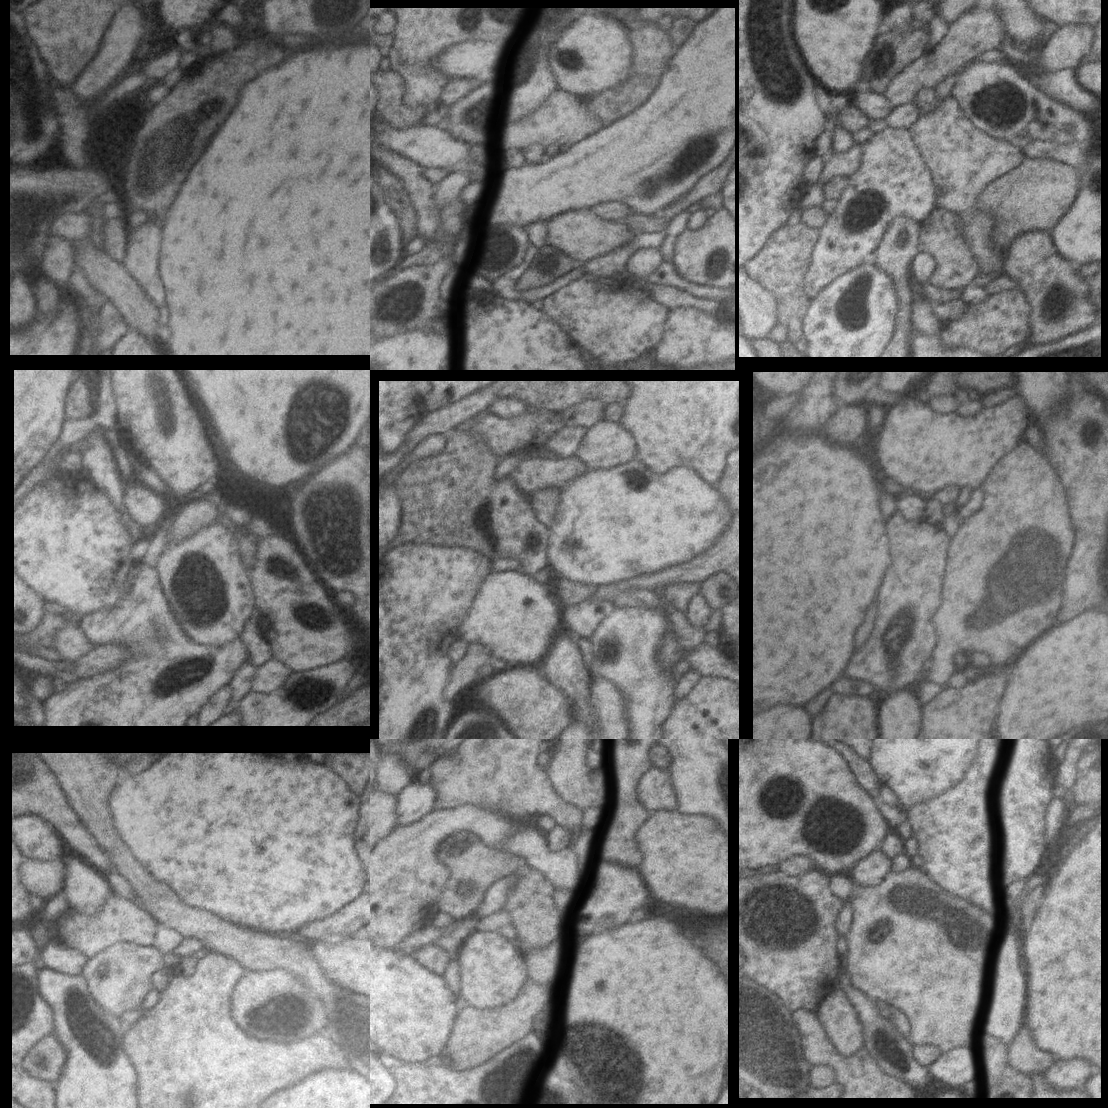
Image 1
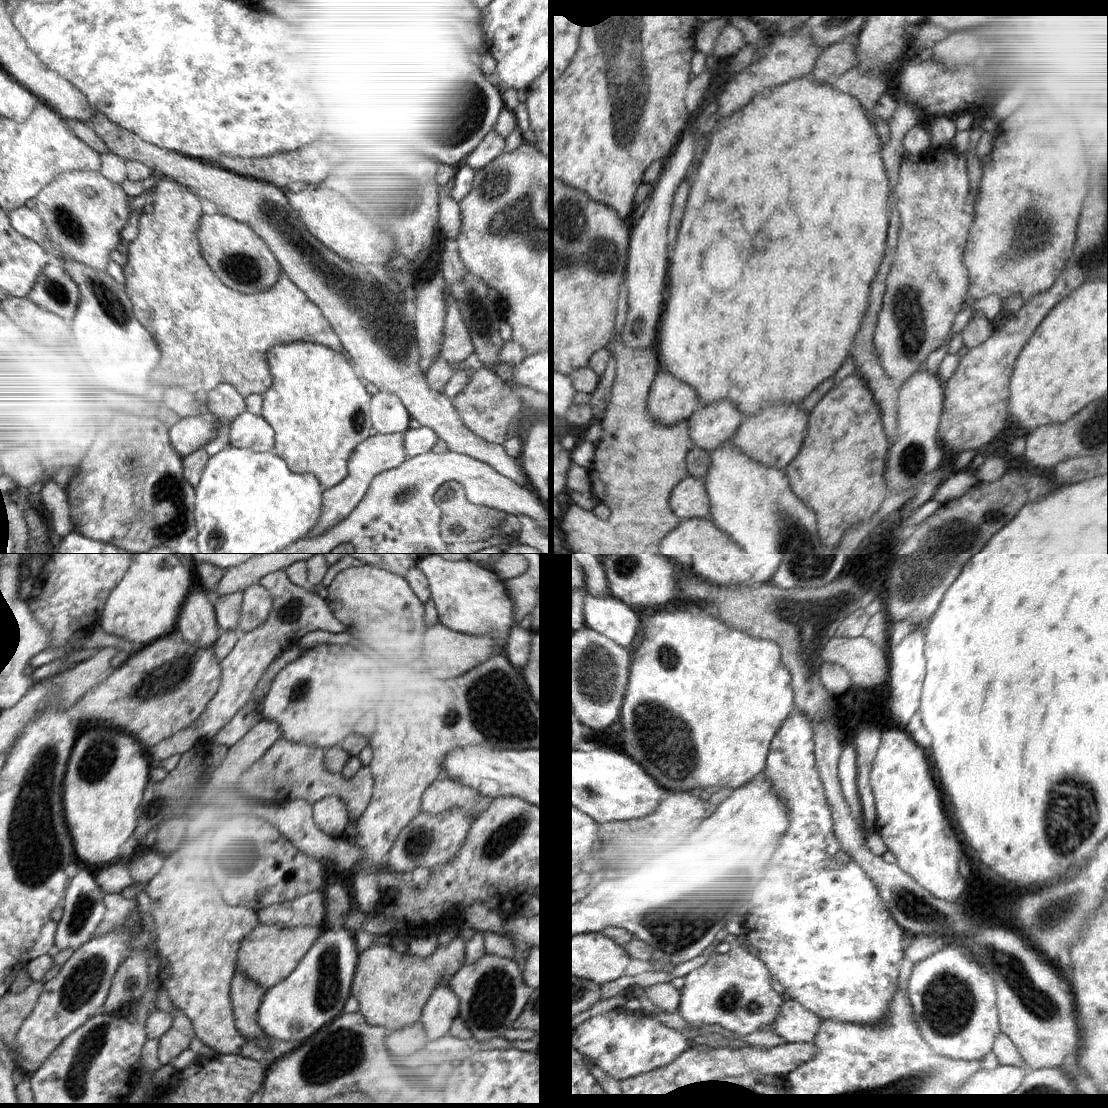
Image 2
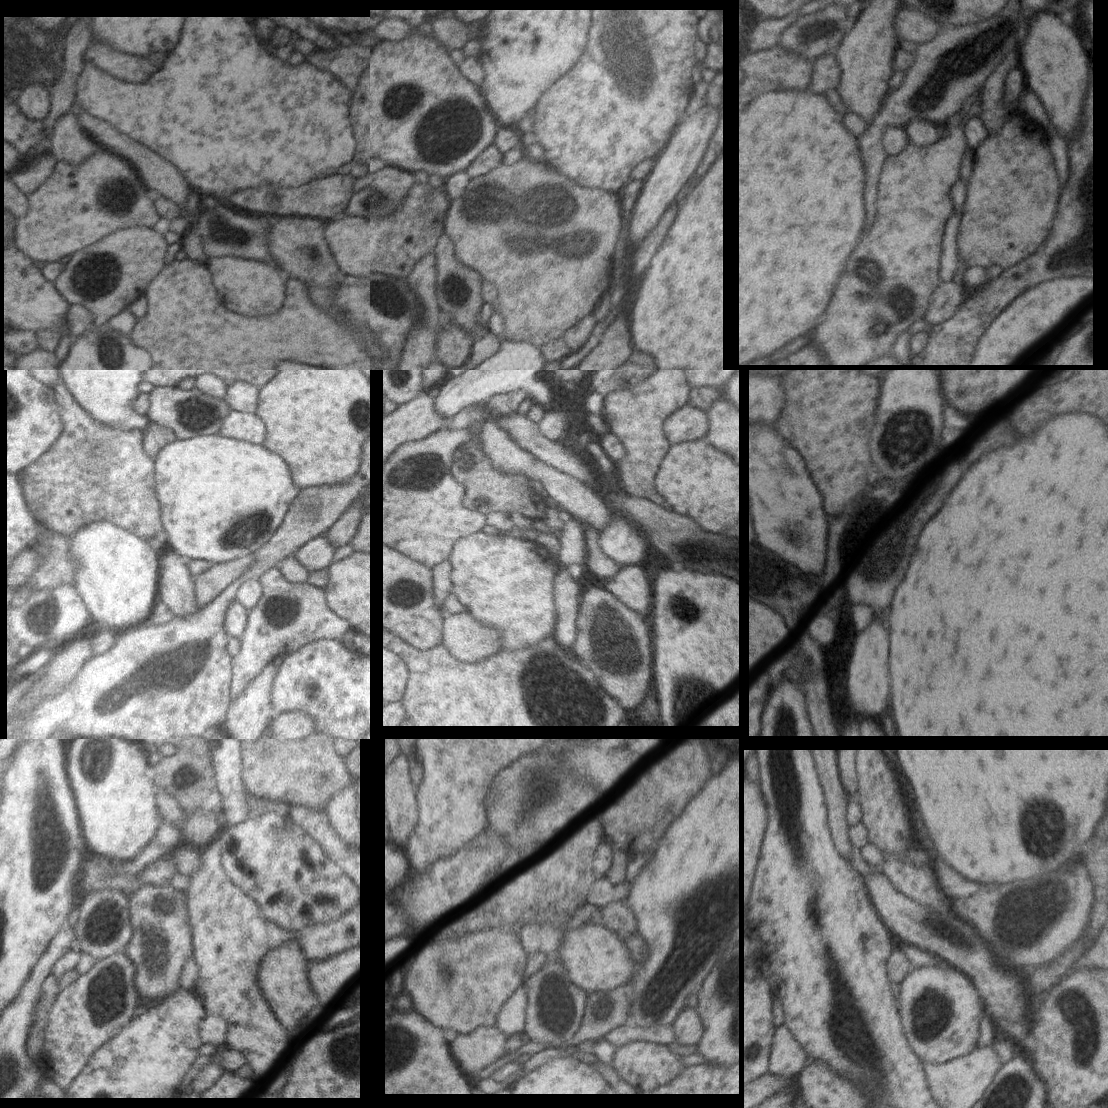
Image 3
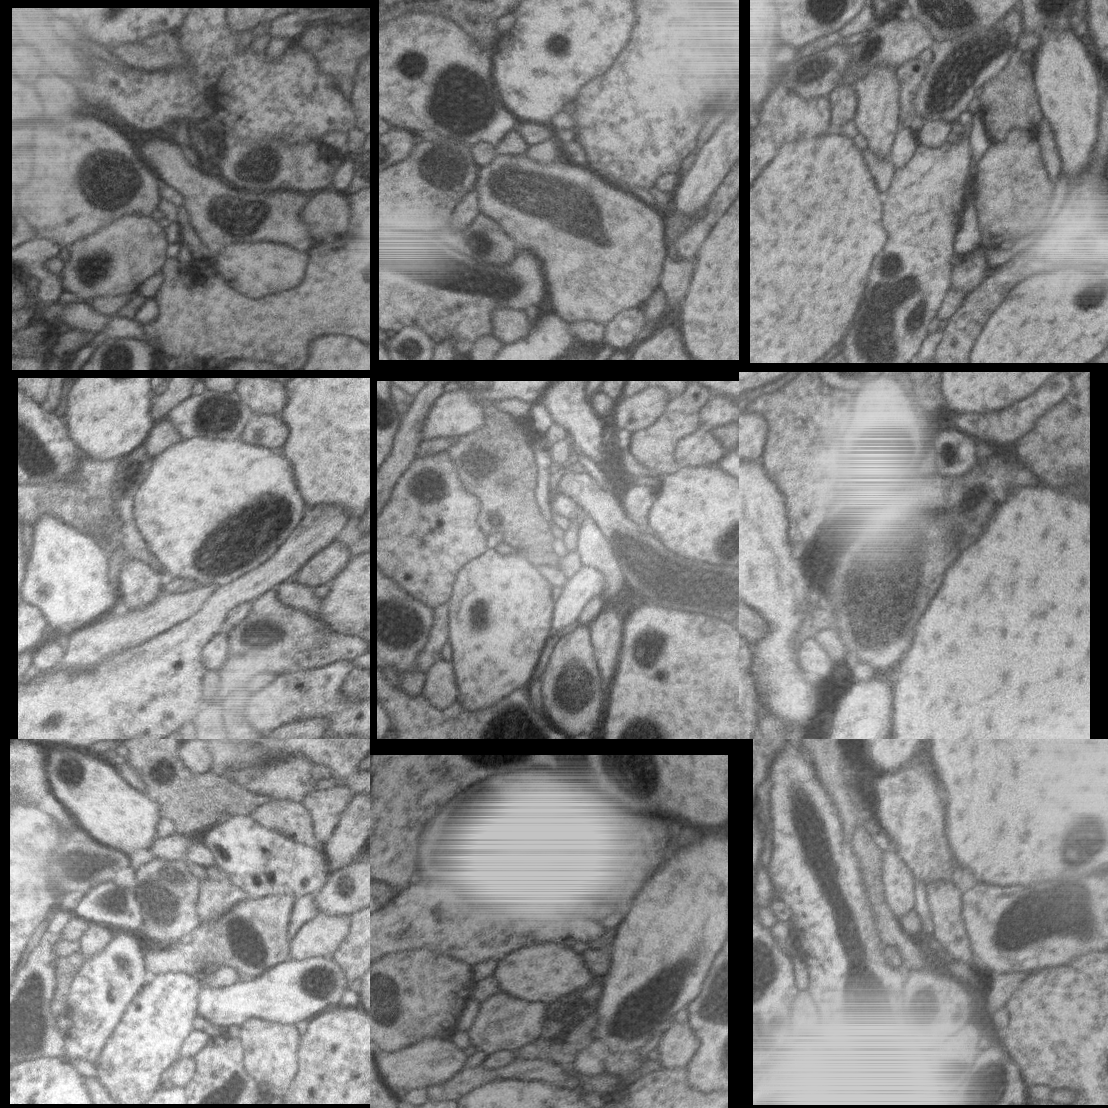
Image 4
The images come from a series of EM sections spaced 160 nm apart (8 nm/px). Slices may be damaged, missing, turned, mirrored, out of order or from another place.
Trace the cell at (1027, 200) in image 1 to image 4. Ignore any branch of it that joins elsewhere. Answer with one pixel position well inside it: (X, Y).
(322, 936)

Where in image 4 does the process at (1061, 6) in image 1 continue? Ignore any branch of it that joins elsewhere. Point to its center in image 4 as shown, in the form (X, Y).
(314, 694)

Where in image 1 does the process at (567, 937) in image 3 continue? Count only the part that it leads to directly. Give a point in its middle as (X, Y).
(585, 236)

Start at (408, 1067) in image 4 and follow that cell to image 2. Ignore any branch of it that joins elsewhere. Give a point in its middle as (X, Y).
(402, 1043)

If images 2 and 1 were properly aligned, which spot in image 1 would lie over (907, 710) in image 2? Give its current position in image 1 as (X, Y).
(147, 326)

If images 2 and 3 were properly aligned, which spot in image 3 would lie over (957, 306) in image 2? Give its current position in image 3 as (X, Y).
(924, 282)

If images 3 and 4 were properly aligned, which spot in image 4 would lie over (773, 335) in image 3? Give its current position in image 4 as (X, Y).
(812, 339)

